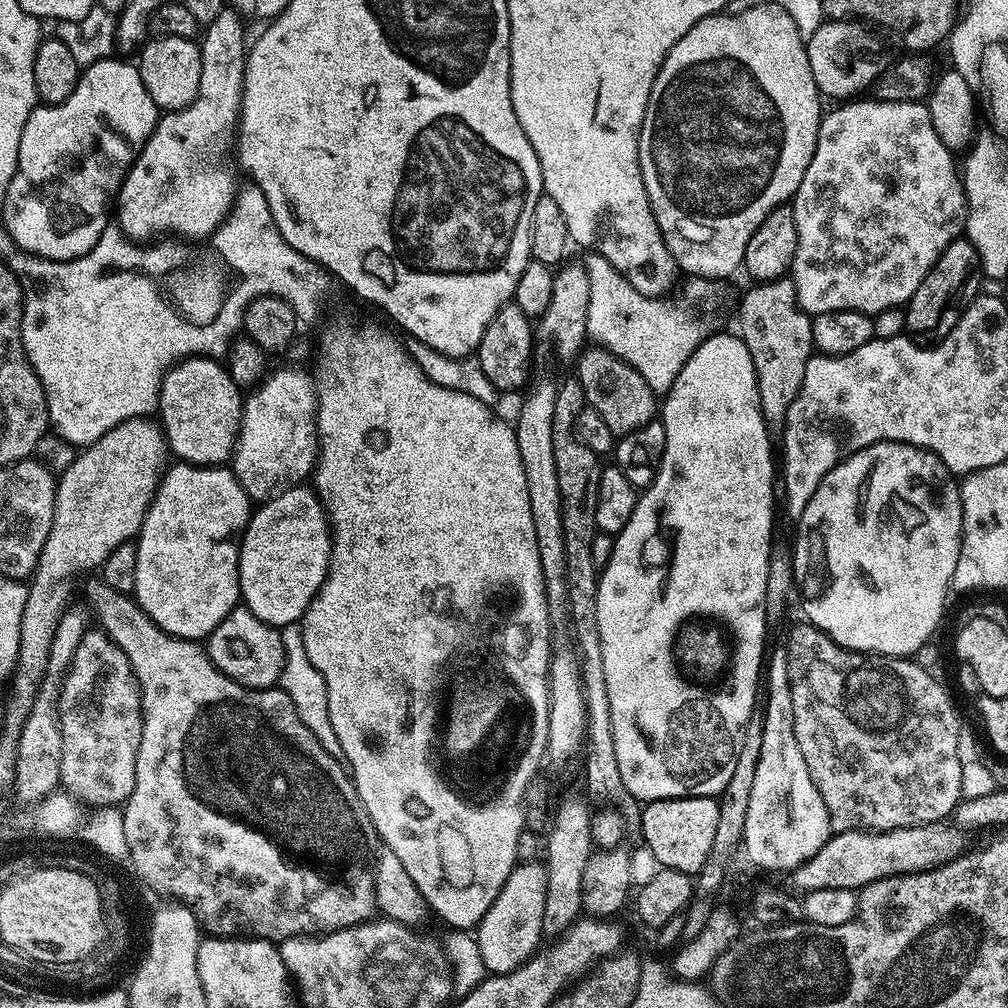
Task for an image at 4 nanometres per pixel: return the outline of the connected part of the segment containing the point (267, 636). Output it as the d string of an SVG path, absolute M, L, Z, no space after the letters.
M237 606L206 638L206 651L212 664L222 673L247 688L279 685L284 665L284 643L279 627L262 622L250 609Z

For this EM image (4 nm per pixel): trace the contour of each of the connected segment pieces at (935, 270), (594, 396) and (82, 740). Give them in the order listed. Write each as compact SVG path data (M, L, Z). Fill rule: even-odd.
M967 238L950 242L950 246L942 250L938 262L934 262L930 274L922 278L922 286L914 290L914 294L904 308L907 331L913 337L923 338L928 342L943 340L950 334L950 330L954 330L954 326L958 326L970 302L981 295L980 275L982 275L980 255L975 246ZM920 336L925 336L925 338Z
M588 346L581 351L575 364L574 375L578 382L582 382L585 405L602 416L602 421L606 422L616 438L646 426L657 415L657 393L650 386L646 386L638 370L622 362L622 358L618 358L613 352L607 352L599 346Z
M89 630L76 651L74 680L75 676L76 696L69 700L67 697L60 709L60 733L64 739L60 784L63 791L85 805L123 805L134 790L142 730L136 675L126 654L104 631Z

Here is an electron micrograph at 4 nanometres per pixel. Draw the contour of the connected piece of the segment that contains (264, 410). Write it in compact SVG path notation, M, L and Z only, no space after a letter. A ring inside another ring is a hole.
M288 367L292 368L269 371L247 393L244 402L244 417L230 467L252 502L263 502L277 489L303 481L300 479L315 469L318 459L316 386L313 377L300 369L303 367Z

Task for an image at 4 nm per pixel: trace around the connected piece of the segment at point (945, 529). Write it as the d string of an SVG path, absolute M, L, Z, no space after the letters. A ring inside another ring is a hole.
M883 440L871 444L861 452L853 452L818 482L818 490L806 502L806 510L802 510L799 520L795 521L796 553L791 553L792 574L798 596L804 599L804 616L807 623L822 630L837 644L852 654L858 652L877 652L882 658L911 657L924 643L931 641L944 616L944 599L952 588L954 566L958 566L958 554L962 542L962 502L957 477L941 462L933 452L925 448L915 448L913 444L903 444L900 440Z

